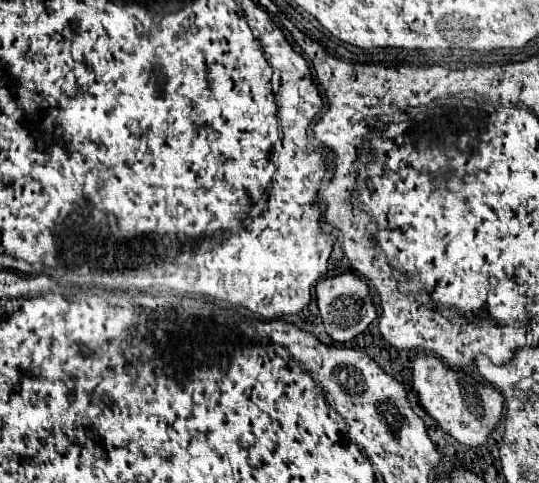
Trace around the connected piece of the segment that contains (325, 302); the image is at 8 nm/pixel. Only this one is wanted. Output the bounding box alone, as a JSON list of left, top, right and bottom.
[316,272,376,342]

